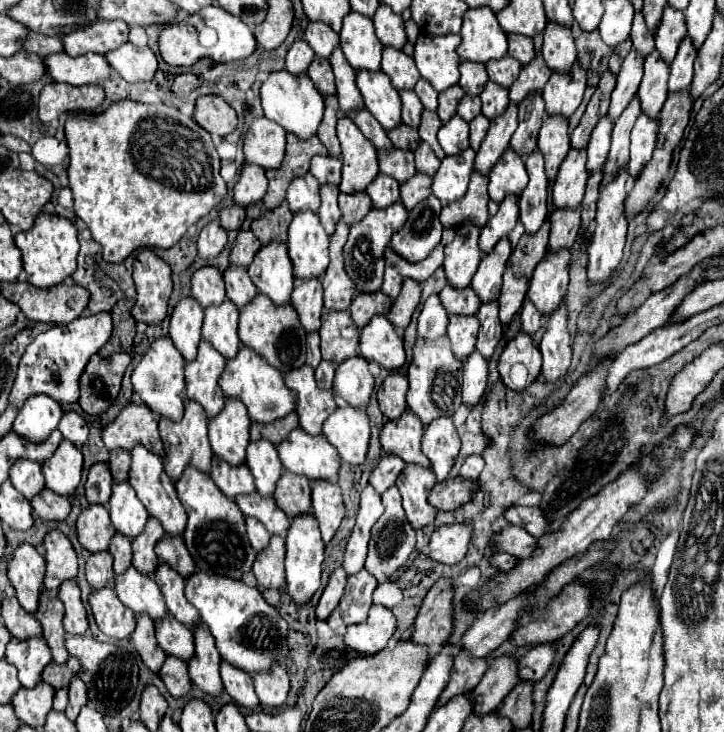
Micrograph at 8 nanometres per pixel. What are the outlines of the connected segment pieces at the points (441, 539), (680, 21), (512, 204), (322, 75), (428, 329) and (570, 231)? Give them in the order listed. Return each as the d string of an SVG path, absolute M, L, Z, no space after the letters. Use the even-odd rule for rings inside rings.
M443 525L433 531L429 539L429 557L445 565L457 565L465 553L471 539L471 529L467 525Z
M667 5L663 9L663 17L661 23L655 31L655 49L661 53L661 57L671 63L675 59L675 53L679 49L679 41L687 35L685 29L685 17L683 11L673 9L671 5Z
M507 195L495 217L489 217L489 221L485 223L485 227L481 229L481 237L479 237L479 247L483 249L483 253L489 253L495 243L509 235L509 231L517 225L519 221L519 207L517 207L517 197L515 195Z
M313 57L307 75L311 77L311 81L315 83L317 91L321 95L335 95L335 77L331 73L331 65L327 59L323 57Z
M431 295L419 315L419 337L427 337L427 339L435 339L445 335L447 331L447 321L449 315L445 311L445 307L439 301L439 295Z
M555 209L549 215L551 221L551 235L549 235L549 247L551 251L571 247L579 235L581 227L581 211L579 209Z

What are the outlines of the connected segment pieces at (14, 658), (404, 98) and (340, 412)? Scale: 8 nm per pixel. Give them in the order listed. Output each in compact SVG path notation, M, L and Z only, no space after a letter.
M27 637L27 639L15 639L7 643L7 655L5 659L17 667L19 671L19 683L23 687L35 687L41 679L41 673L45 665L51 661L51 651L47 649L47 643L43 637Z
M401 89L399 91L399 97L401 97L401 121L405 125L411 125L411 127L419 127L419 117L421 117L421 111L423 111L423 105L419 105L419 97L415 97L415 91L407 91L407 89Z
M351 405L337 407L323 423L323 435L331 445L335 445L343 461L353 465L365 461L369 445L369 417L363 409Z

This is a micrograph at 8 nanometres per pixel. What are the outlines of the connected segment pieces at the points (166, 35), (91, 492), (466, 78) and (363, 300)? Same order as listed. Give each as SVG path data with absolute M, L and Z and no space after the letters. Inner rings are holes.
M209 5L205 9L199 9L199 13L193 13L183 21L171 21L161 25L157 43L159 43L161 59L177 67L179 65L191 67L203 57L209 57L221 63L237 61L237 59L245 59L255 51L253 31L243 21L239 21L239 17L231 17L231 13L219 9L219 5Z
M95 463L89 469L87 481L85 481L87 501L107 505L107 497L111 497L111 485L113 485L113 477L107 463Z
M463 61L459 65L459 85L467 95L479 95L483 85L487 83L487 71L483 63L473 63L473 61Z
M375 291L375 293L359 293L349 311L351 311L351 319L363 327L375 313L387 313L387 303L389 297L383 291ZM385 303L385 305L383 305Z

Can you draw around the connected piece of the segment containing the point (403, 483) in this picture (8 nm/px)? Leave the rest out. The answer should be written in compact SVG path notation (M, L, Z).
M405 465L397 477L397 487L403 497L403 509L413 529L421 529L433 523L437 511L431 509L427 501L427 493L431 485L437 483L433 469L421 465Z

